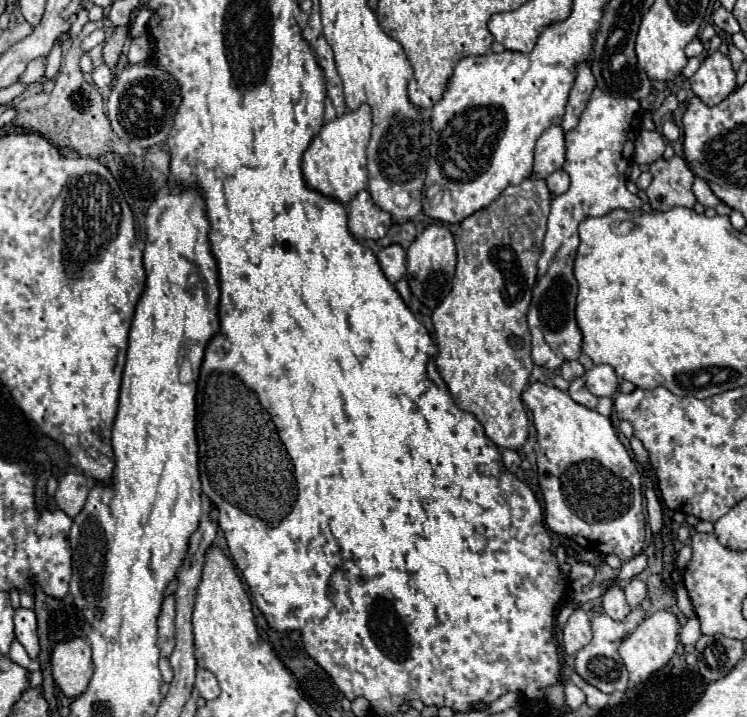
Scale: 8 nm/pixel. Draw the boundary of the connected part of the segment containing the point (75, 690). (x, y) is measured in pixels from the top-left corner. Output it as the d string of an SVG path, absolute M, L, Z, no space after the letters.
M72 638L56 644L52 652L52 676L68 698L74 698L86 690L92 668L90 644L84 638Z

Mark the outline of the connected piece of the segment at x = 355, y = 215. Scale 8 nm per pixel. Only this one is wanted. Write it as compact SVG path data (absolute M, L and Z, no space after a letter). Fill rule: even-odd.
M368 190L348 202L348 228L358 240L380 240L392 226L392 214L374 204Z

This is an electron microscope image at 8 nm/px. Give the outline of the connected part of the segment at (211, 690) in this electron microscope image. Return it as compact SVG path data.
M196 668L196 688L204 700L214 700L220 692L216 676L206 668Z

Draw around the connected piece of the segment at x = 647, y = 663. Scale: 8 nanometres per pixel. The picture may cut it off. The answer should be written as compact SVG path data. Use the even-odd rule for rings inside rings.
M664 610L646 616L642 620L642 624L618 648L626 668L630 672L630 682L640 684L652 672L664 668L672 660L672 656L676 654L676 646L678 646L678 620L676 620L676 616L670 612L664 612Z

